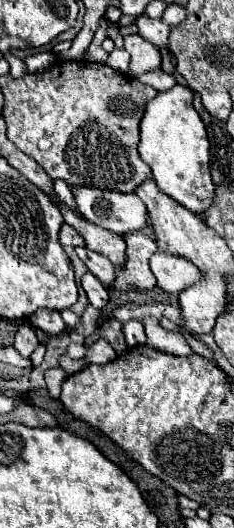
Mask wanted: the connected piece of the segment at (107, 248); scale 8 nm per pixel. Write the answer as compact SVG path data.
M59 205L59 209L65 217L65 223L73 225L83 235L83 239L91 251L103 253L105 257L109 257L113 261L113 265L119 265L125 259L125 239L121 235L115 235L107 229L101 229L99 225L83 221L75 213L71 213L65 205Z

